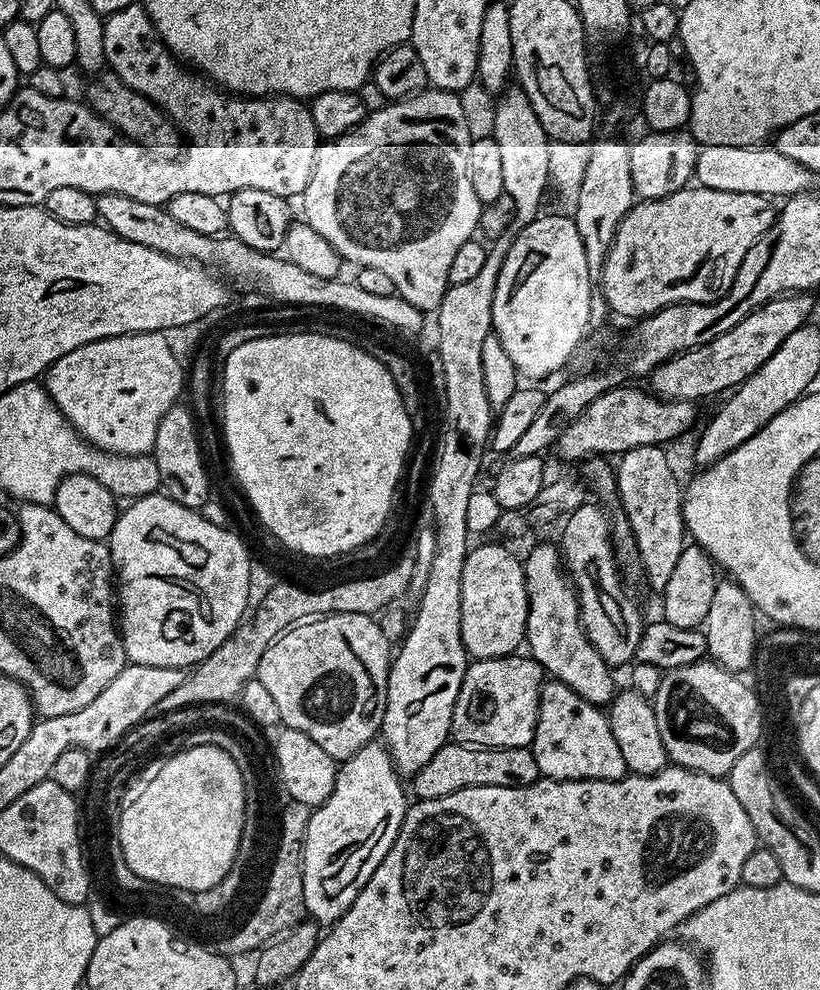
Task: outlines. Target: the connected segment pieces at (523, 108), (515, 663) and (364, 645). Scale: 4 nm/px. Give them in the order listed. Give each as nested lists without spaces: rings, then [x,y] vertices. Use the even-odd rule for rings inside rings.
[[[512,86],[499,97],[496,113],[492,116],[490,135],[502,149],[502,182],[504,195],[514,202],[516,217],[512,220],[512,228],[519,230],[530,226],[536,217],[541,215],[540,203],[544,200],[544,191],[549,185],[549,141],[542,122],[538,122],[538,114],[534,114],[534,106],[530,106],[530,98],[519,86]]]
[[[513,654],[489,660],[473,659],[462,678],[462,690],[454,702],[451,739],[474,748],[527,748],[538,722],[540,690],[546,673],[531,655]]]
[[[335,612],[333,616],[313,618],[283,632],[280,637],[268,647],[266,654],[262,654],[262,662],[258,662],[256,679],[262,682],[262,686],[266,686],[267,692],[271,694],[274,698],[274,703],[278,705],[280,724],[283,725],[283,727],[302,730],[302,734],[314,738],[314,742],[318,742],[318,746],[322,746],[322,750],[326,750],[326,754],[330,754],[333,760],[343,762],[350,759],[354,754],[358,754],[358,750],[362,750],[367,744],[373,743],[373,741],[377,739],[380,727],[384,721],[384,711],[386,710],[389,667],[390,641],[383,636],[379,623],[371,616],[350,614],[349,612]]]

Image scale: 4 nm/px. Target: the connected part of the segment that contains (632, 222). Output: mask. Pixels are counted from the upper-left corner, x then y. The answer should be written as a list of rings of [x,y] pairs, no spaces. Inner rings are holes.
[[[687,186],[678,190],[677,193],[670,194],[669,197],[664,197],[661,200],[646,200],[636,202],[632,209],[625,214],[624,220],[617,228],[616,237],[613,240],[612,248],[609,250],[608,257],[605,259],[604,270],[602,273],[602,281],[604,287],[602,293],[605,302],[613,313],[616,312],[620,316],[632,316],[631,318],[643,318],[654,314],[658,310],[662,310],[671,304],[707,304],[714,300],[719,300],[728,287],[736,280],[738,270],[742,266],[742,258],[750,250],[750,246],[754,246],[772,231],[777,219],[778,208],[769,197],[759,196],[758,194],[734,194],[726,190],[710,190],[699,186]]]

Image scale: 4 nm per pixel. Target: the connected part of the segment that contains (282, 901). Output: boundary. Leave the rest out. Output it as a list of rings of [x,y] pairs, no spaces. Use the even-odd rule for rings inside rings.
[[[307,804],[301,808],[287,808],[284,811],[284,852],[280,852],[280,860],[276,860],[276,872],[272,872],[272,887],[266,886],[262,891],[268,895],[268,900],[255,901],[256,909],[252,917],[244,925],[237,927],[236,940],[228,944],[228,957],[232,958],[232,948],[236,948],[236,958],[243,957],[240,948],[246,948],[250,954],[264,947],[265,944],[276,939],[277,936],[293,928],[305,919],[304,907],[304,858],[302,845],[304,833],[308,830],[308,820],[313,809]]]

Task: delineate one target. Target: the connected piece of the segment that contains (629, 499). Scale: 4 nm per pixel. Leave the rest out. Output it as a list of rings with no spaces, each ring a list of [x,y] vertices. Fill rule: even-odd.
[[[651,444],[631,448],[619,457],[616,469],[616,496],[623,515],[628,517],[636,539],[638,564],[644,567],[648,584],[662,590],[674,574],[674,565],[686,546],[684,527],[684,505],[682,503],[682,484],[672,473],[672,464],[663,447]]]

